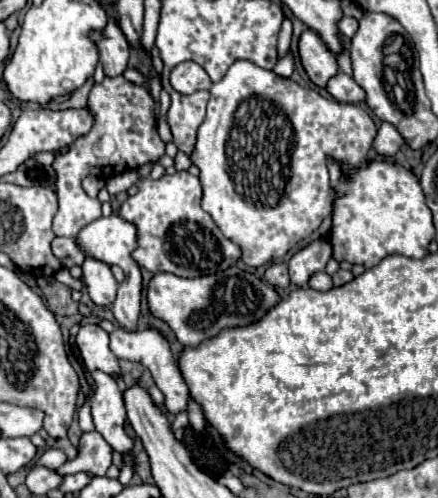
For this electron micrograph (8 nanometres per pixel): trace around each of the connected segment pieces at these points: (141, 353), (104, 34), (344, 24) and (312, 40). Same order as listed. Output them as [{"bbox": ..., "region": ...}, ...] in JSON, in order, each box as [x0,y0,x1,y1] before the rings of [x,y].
[{"bbox":[109,327,189,413],"region":[[[117,327],[109,337],[111,337],[111,351],[119,359],[139,361],[141,365],[145,365],[151,371],[155,385],[165,395],[165,409],[169,413],[179,413],[179,411],[187,409],[187,397],[189,397],[187,383],[183,381],[183,375],[181,375],[179,365],[177,365],[177,357],[171,353],[169,341],[157,329],[149,327],[149,329],[139,329],[139,331],[125,331],[123,327]]]},{"bbox":[89,15,129,77],"region":[[[109,15],[107,25],[103,29],[93,29],[89,33],[91,41],[95,41],[99,49],[99,61],[105,69],[107,77],[121,75],[129,61],[129,43],[119,27],[119,23]]]},{"bbox":[339,15,359,37],"region":[[[343,15],[341,19],[339,19],[339,31],[345,35],[345,37],[353,37],[353,33],[357,31],[357,27],[359,27],[359,23],[357,23],[357,19],[353,19],[353,17],[347,17],[347,15]]]},{"bbox":[299,31,339,87],"region":[[[305,31],[299,41],[301,63],[309,75],[309,79],[317,87],[327,87],[327,81],[339,73],[339,63],[335,53],[323,45],[323,39],[315,31]]]}]

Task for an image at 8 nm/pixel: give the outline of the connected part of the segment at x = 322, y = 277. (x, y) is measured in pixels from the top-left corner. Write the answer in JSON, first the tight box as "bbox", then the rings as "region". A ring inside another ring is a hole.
{"bbox":[307,271,333,291],"region":[[[325,271],[313,273],[307,285],[309,285],[309,287],[313,287],[313,289],[317,289],[317,291],[329,291],[329,289],[333,287],[333,283],[331,283],[331,277],[329,277]]]}

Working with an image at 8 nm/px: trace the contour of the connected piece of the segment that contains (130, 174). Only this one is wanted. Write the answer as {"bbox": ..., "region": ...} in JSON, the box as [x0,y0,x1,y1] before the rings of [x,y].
{"bbox":[105,171,139,195],"region":[[[125,171],[125,173],[121,173],[121,175],[115,175],[115,177],[111,177],[111,179],[107,179],[105,181],[105,189],[111,193],[111,195],[117,195],[117,193],[121,193],[121,191],[127,191],[133,183],[137,183],[139,181],[139,177],[137,177],[137,173],[135,171]]]}

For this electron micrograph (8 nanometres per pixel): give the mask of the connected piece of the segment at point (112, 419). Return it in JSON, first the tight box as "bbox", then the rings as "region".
{"bbox":[93,371,133,453],"region":[[[95,371],[95,393],[93,393],[93,423],[95,429],[103,435],[103,439],[113,447],[117,453],[127,453],[133,449],[133,439],[127,437],[125,425],[125,407],[123,395],[117,387],[115,379]]]}

